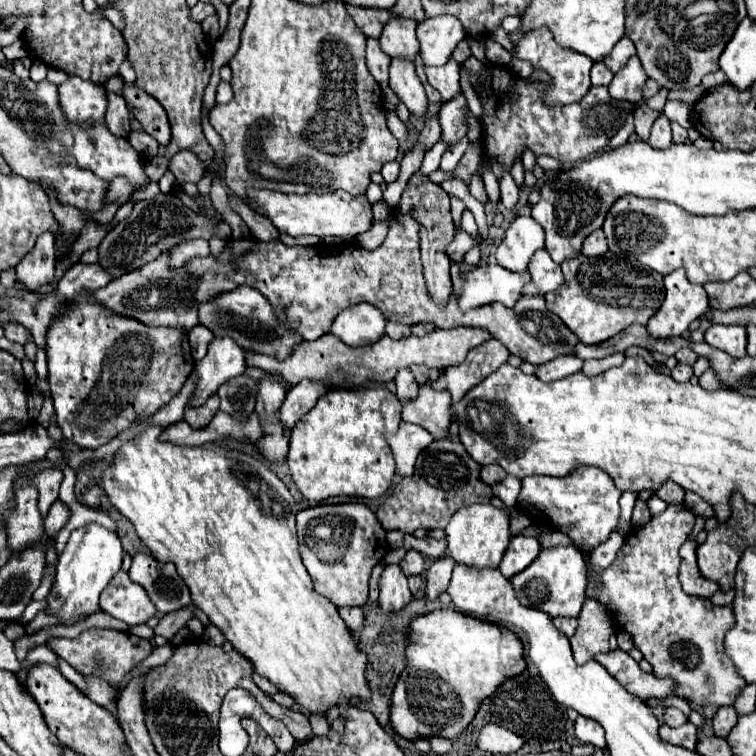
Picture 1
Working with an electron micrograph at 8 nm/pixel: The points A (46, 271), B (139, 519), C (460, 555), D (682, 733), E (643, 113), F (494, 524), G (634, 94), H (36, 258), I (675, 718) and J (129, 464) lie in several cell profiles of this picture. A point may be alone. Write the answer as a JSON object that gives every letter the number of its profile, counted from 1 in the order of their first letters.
{"A":1,"B":2,"C":3,"D":4,"E":5,"F":3,"G":6,"H":1,"I":7,"J":2}

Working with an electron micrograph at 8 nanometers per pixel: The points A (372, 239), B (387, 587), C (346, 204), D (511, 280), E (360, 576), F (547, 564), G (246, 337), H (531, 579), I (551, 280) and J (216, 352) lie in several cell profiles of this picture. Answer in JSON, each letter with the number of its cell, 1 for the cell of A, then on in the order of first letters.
{"A":1,"B":2,"C":3,"D":4,"E":5,"F":6,"G":7,"H":6,"I":8,"J":9}

